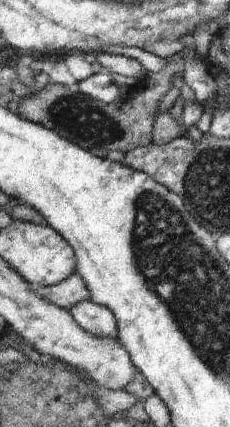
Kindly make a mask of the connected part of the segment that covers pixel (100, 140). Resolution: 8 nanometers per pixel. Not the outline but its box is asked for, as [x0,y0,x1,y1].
[18,53,184,153]

